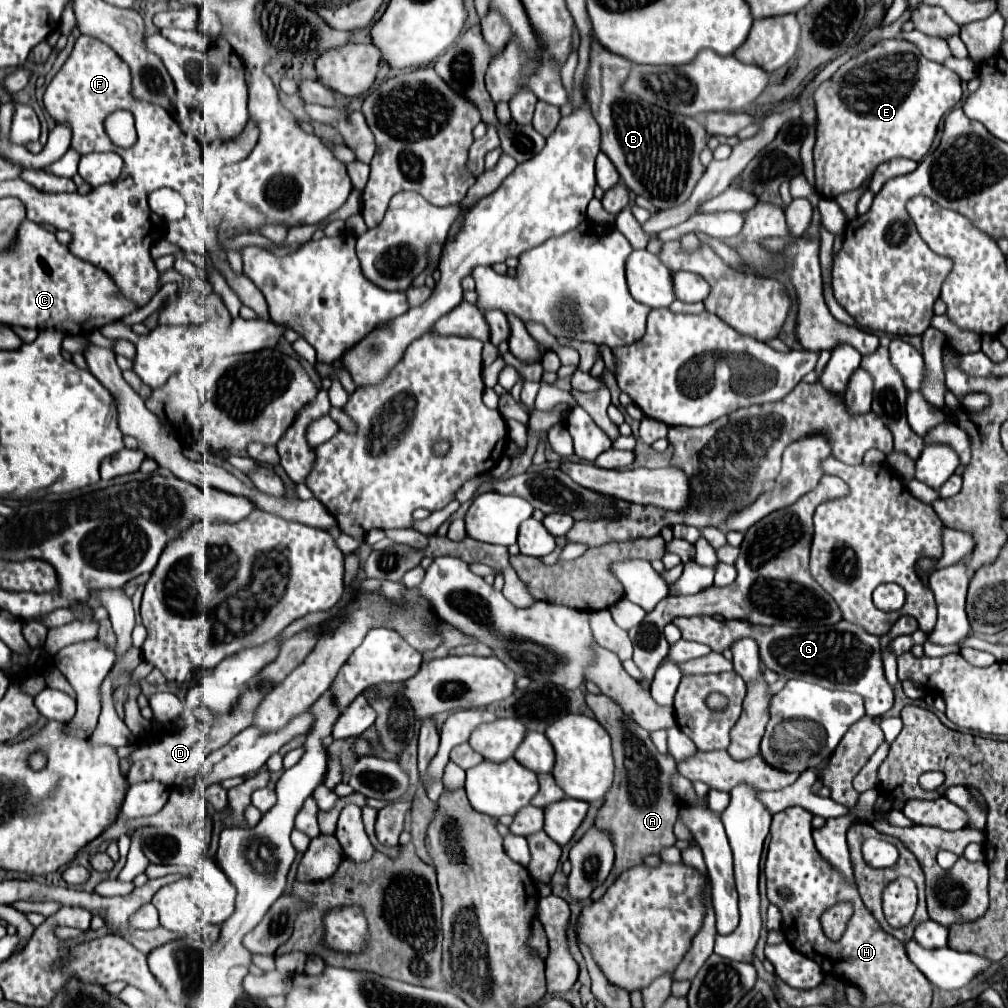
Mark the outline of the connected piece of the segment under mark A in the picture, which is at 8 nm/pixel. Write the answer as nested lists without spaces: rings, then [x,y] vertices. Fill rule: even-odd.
[[[587,694],[587,706],[593,710],[597,722],[611,736],[611,750],[613,750],[613,760],[615,760],[615,780],[613,780],[613,786],[605,794],[605,802],[599,808],[597,818],[595,818],[597,828],[611,830],[611,836],[613,836],[613,842],[615,842],[615,864],[613,864],[613,870],[611,870],[609,878],[605,880],[607,886],[611,886],[611,882],[621,872],[625,872],[627,868],[631,868],[635,864],[641,864],[645,856],[659,854],[661,848],[675,844],[673,824],[675,824],[677,812],[679,812],[679,798],[675,796],[675,792],[671,788],[671,778],[675,776],[675,760],[669,754],[659,754],[655,744],[649,738],[649,732],[643,730],[639,724],[635,724],[631,718],[627,718],[623,714],[623,710],[611,698]]]

